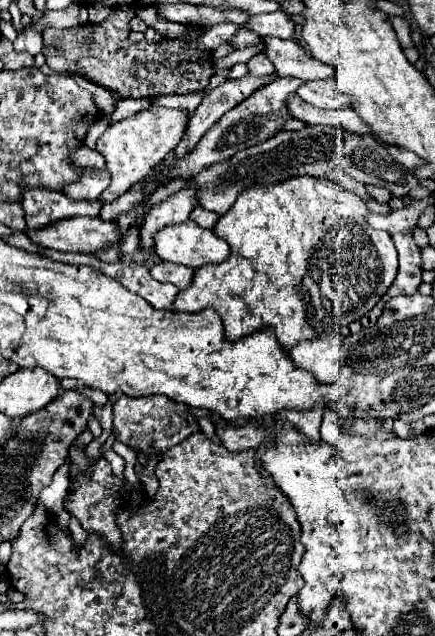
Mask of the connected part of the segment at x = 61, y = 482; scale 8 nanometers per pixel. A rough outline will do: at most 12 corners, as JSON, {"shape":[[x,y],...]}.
{"shape":[[70,461],[64,462],[44,488],[40,502],[58,528],[68,530],[68,512],[62,506],[68,492]]}

